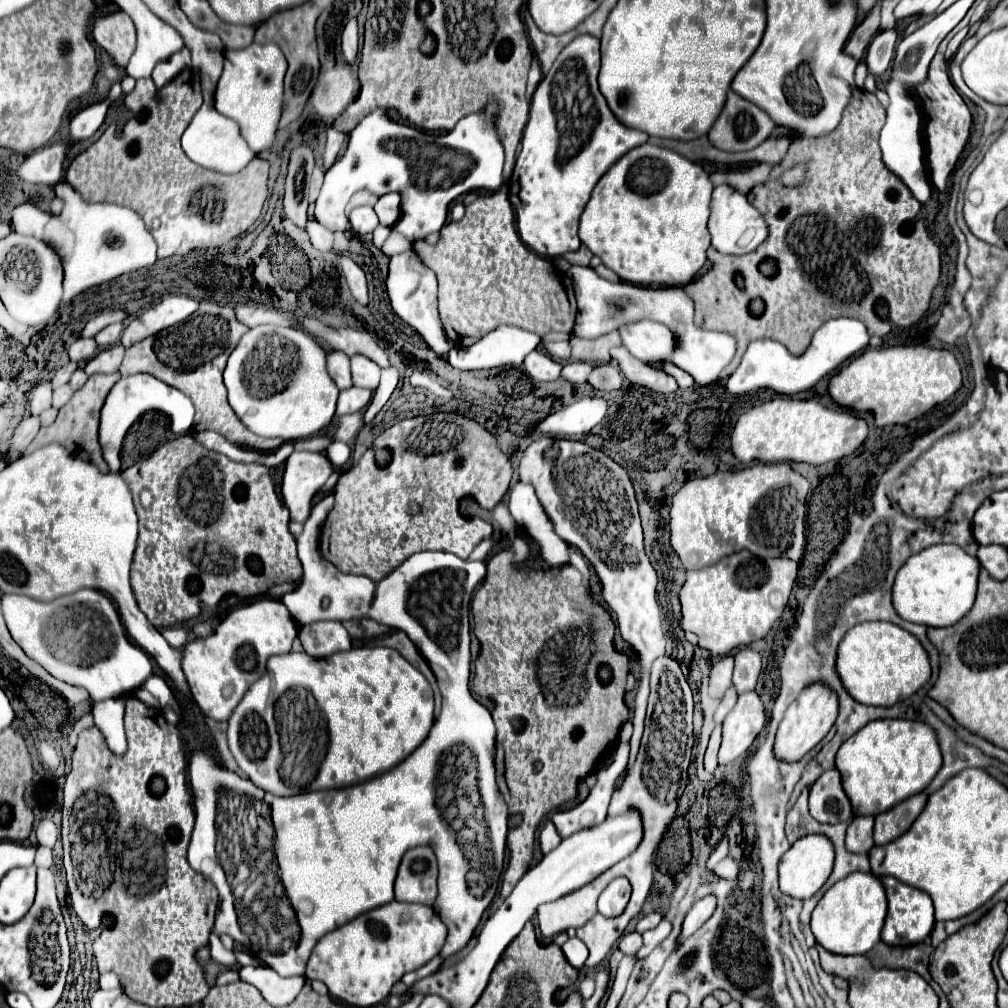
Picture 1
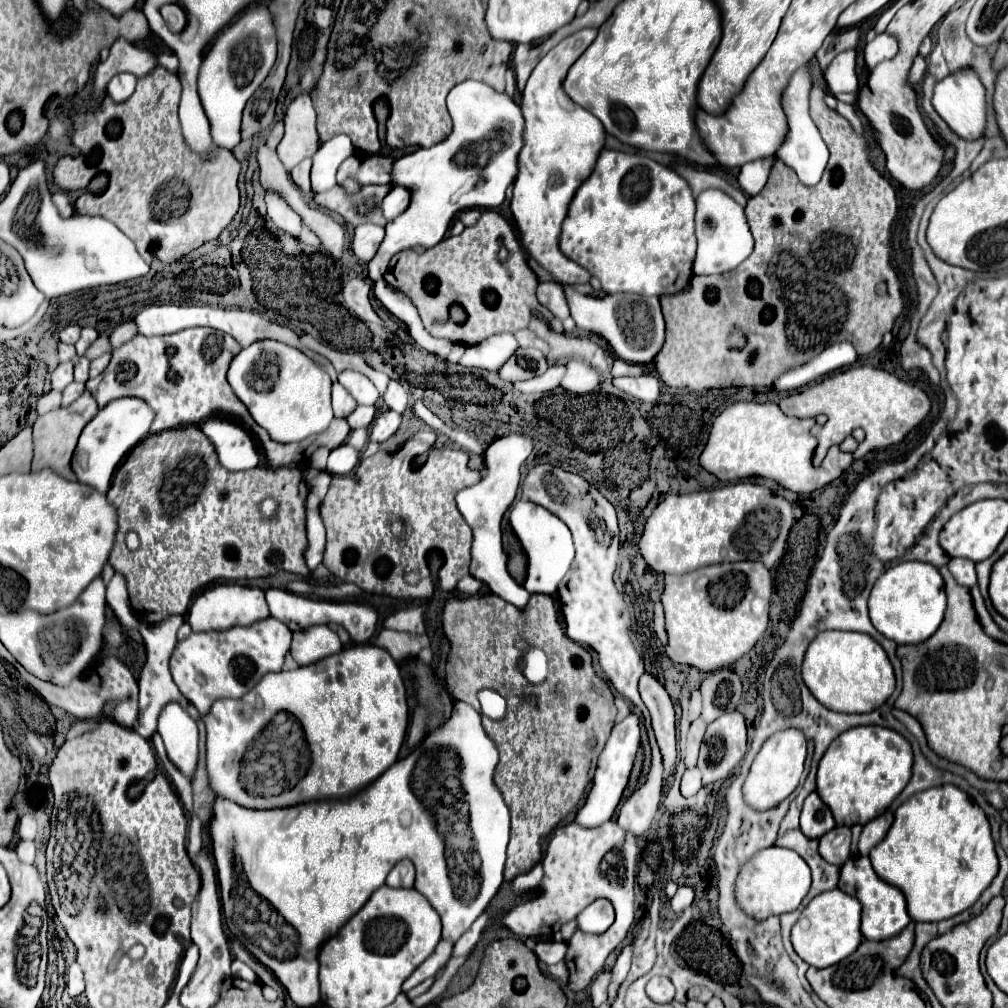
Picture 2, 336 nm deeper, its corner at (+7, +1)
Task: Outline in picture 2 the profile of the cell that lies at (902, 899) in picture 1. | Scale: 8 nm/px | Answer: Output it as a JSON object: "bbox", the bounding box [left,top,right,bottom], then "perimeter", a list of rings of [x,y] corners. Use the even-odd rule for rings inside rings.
{"bbox":[838,858,910,940],"perimeter":[[[848,858],[840,868],[840,884],[838,888],[842,892],[848,892],[856,896],[862,904],[862,934],[868,940],[888,940],[896,934],[900,934],[906,924],[910,922],[910,916],[906,912],[906,900],[904,894],[896,888],[886,884],[876,876],[872,870],[870,858]]]}

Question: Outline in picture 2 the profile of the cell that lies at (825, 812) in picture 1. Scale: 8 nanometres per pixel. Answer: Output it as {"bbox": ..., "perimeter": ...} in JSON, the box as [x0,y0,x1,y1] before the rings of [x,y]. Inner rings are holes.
{"bbox":[800,792,834,840],"perimeter":[[[812,792],[806,798],[802,814],[800,814],[800,830],[810,840],[818,840],[832,828],[834,828],[834,818],[832,818],[830,808],[820,800],[820,796],[816,792]]]}

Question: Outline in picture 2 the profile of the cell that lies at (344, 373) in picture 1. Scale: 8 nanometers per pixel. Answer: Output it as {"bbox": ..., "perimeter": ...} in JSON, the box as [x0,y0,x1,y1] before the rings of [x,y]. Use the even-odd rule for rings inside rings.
{"bbox":[332,382,356,418],"perimeter":[[[334,382],[332,386],[332,408],[334,408],[334,416],[336,418],[346,418],[354,412],[356,408],[356,400],[352,396],[348,396],[348,392],[338,384]]]}

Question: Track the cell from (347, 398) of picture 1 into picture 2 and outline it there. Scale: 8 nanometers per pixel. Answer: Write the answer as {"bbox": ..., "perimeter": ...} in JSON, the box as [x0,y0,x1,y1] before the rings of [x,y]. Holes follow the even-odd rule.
{"bbox":[348,406,376,430],"perimeter":[[[358,406],[350,416],[348,416],[348,424],[352,430],[356,428],[368,428],[374,420],[374,412],[376,408],[374,406]]]}

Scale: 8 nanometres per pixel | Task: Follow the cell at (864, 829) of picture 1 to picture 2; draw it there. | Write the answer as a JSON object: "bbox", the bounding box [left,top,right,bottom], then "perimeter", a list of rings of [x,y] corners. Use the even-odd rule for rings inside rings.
{"bbox":[820,826,852,866],"perimeter":[[[848,826],[832,828],[832,832],[820,838],[820,856],[830,864],[842,866],[850,856],[850,838],[852,832]]]}

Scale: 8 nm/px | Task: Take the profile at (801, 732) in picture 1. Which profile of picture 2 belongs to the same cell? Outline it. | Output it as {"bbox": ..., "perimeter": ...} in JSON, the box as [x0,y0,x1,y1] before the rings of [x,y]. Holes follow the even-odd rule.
{"bbox":[742,728,808,810],"perimeter":[[[794,728],[776,732],[772,738],[768,738],[764,742],[762,750],[756,754],[756,758],[750,766],[748,778],[742,786],[744,802],[756,810],[768,810],[768,808],[776,808],[784,798],[788,798],[796,790],[800,776],[804,772],[804,760],[806,760],[806,752],[808,752],[806,748],[808,748],[808,742],[806,742],[804,734]]]}

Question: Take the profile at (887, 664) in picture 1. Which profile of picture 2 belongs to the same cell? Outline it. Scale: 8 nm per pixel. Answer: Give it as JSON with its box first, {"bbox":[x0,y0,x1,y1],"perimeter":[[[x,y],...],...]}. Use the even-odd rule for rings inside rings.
{"bbox":[802,630,896,714],"perimeter":[[[826,630],[812,640],[802,662],[802,680],[820,704],[844,714],[876,710],[896,686],[894,668],[882,646],[868,634],[842,630]]]}

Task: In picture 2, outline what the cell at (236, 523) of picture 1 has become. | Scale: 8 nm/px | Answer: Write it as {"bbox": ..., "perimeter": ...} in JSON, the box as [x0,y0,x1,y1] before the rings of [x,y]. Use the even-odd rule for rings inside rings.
{"bbox":[106,426,310,624],"perimeter":[[[184,426],[146,436],[116,470],[106,494],[108,502],[118,512],[118,530],[110,552],[110,564],[114,570],[124,572],[132,610],[136,618],[146,624],[162,622],[172,614],[184,616],[194,592],[218,578],[262,578],[278,572],[290,572],[302,578],[310,576],[304,562],[304,550],[308,546],[306,526],[290,522],[290,514],[306,514],[304,500],[308,486],[302,472],[298,468],[274,470],[270,466],[256,466],[246,472],[208,472],[208,460],[204,460],[204,456],[192,456],[192,432],[202,430],[198,426]],[[264,498],[276,498],[278,502],[278,514],[270,520],[260,516],[260,502]],[[130,532],[139,538],[139,542],[135,540],[135,549],[126,544]]]}

